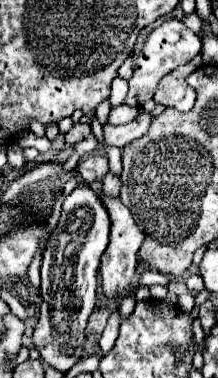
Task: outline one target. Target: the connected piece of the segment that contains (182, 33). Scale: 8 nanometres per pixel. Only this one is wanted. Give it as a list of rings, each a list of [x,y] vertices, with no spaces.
[[[176,18],[164,20],[160,26],[156,26],[148,34],[148,38],[144,42],[144,48],[142,48],[140,56],[136,58],[136,62],[134,62],[134,74],[128,80],[130,90],[128,90],[126,98],[124,98],[124,104],[142,106],[142,102],[146,102],[146,100],[150,100],[154,96],[154,90],[156,90],[156,84],[160,82],[160,78],[164,78],[164,74],[172,72],[176,66],[188,64],[194,56],[198,56],[200,48],[202,48],[202,42],[200,42],[198,34],[194,34],[190,28],[186,28]]]

